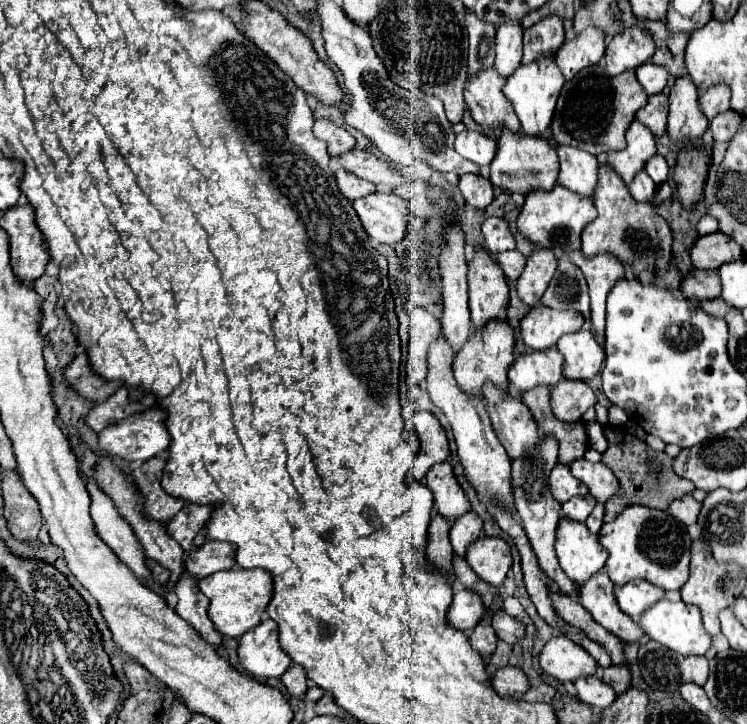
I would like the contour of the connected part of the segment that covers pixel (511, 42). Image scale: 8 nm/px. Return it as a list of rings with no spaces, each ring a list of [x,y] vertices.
[[[507,21],[507,23],[497,27],[497,37],[495,37],[495,49],[497,49],[495,71],[501,77],[505,77],[505,79],[509,75],[513,75],[513,71],[521,63],[521,55],[523,55],[521,37],[523,37],[523,27],[517,21]]]

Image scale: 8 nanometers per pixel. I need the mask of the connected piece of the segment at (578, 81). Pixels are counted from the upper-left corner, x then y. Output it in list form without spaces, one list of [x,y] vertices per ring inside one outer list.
[[[601,65],[587,67],[579,71],[561,89],[555,117],[551,123],[551,133],[555,145],[579,147],[587,153],[601,155],[607,151],[617,151],[625,147],[625,133],[633,123],[635,113],[645,107],[647,95],[635,79],[635,71],[625,71],[617,77],[607,75]]]

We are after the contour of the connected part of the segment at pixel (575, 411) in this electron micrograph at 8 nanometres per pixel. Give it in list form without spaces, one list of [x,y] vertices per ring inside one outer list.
[[[563,379],[557,387],[551,389],[553,415],[561,421],[567,423],[581,421],[583,413],[595,405],[597,405],[595,391],[585,381]]]

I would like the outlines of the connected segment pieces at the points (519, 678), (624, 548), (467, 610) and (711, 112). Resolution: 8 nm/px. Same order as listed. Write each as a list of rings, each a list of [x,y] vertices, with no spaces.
[[[503,667],[503,669],[499,669],[491,677],[491,683],[493,683],[495,691],[501,697],[521,697],[521,693],[529,689],[529,681],[521,673],[519,667]]]
[[[641,505],[627,507],[615,521],[603,523],[599,531],[599,543],[609,553],[605,573],[615,585],[623,585],[633,579],[645,579],[663,591],[679,591],[689,577],[691,539],[687,527],[667,511]]]
[[[461,589],[453,595],[453,603],[447,613],[447,623],[461,631],[471,631],[483,617],[485,605],[481,595],[469,589]]]
[[[725,85],[711,87],[709,91],[705,91],[699,97],[699,109],[711,121],[715,115],[719,115],[719,113],[729,109],[729,97],[731,95],[729,95],[729,89]]]

